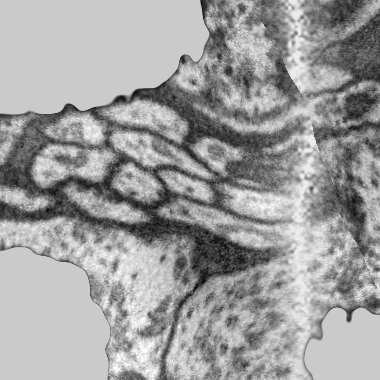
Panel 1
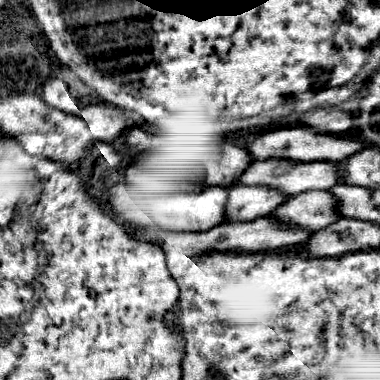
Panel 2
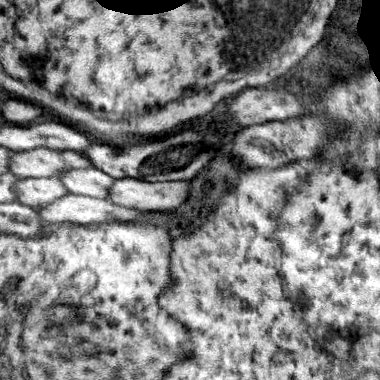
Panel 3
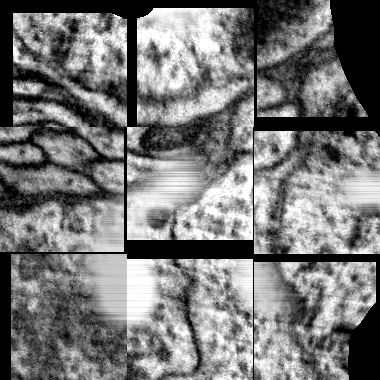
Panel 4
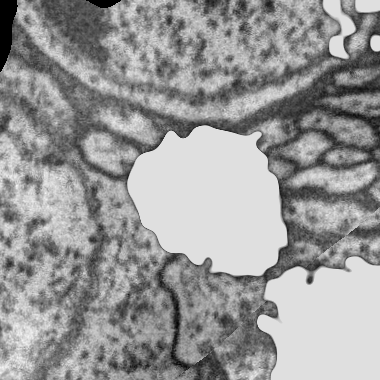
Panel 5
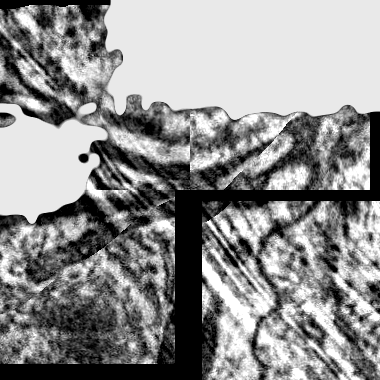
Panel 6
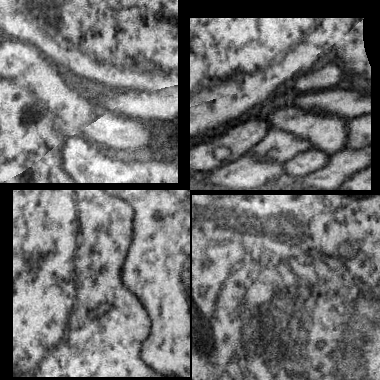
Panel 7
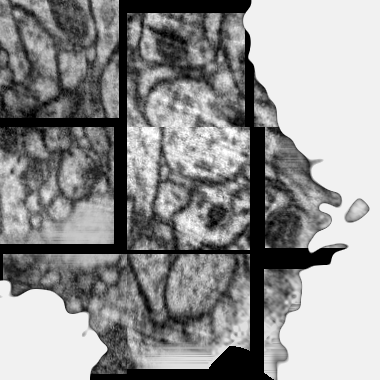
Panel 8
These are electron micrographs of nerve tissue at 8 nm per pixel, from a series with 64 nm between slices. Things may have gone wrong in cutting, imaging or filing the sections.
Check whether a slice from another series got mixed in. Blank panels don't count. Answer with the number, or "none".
8

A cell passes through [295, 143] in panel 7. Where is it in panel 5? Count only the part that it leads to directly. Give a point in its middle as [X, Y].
[306, 149]

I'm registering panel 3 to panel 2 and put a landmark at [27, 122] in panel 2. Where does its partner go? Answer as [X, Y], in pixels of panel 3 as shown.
[329, 133]

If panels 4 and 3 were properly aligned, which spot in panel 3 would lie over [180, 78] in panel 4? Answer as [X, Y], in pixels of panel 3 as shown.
[162, 92]

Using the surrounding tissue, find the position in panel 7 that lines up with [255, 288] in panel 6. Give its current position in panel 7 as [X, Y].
[149, 261]

